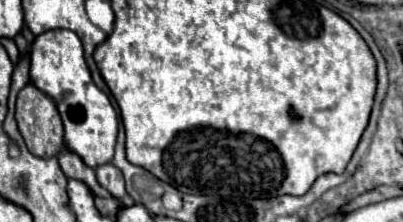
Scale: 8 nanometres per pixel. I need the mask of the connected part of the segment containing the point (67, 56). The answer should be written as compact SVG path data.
M50 29L34 37L30 49L30 81L56 103L64 123L64 143L68 151L80 155L90 169L110 163L114 157L118 115L106 93L94 85L84 61L82 43L74 31Z

